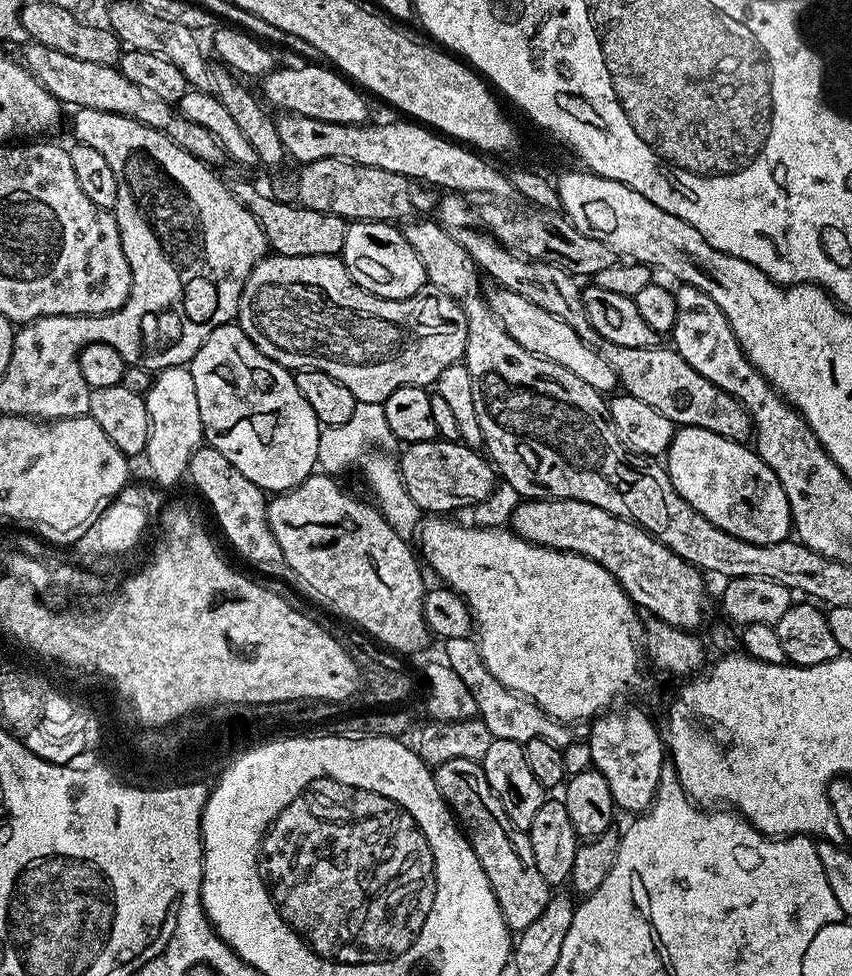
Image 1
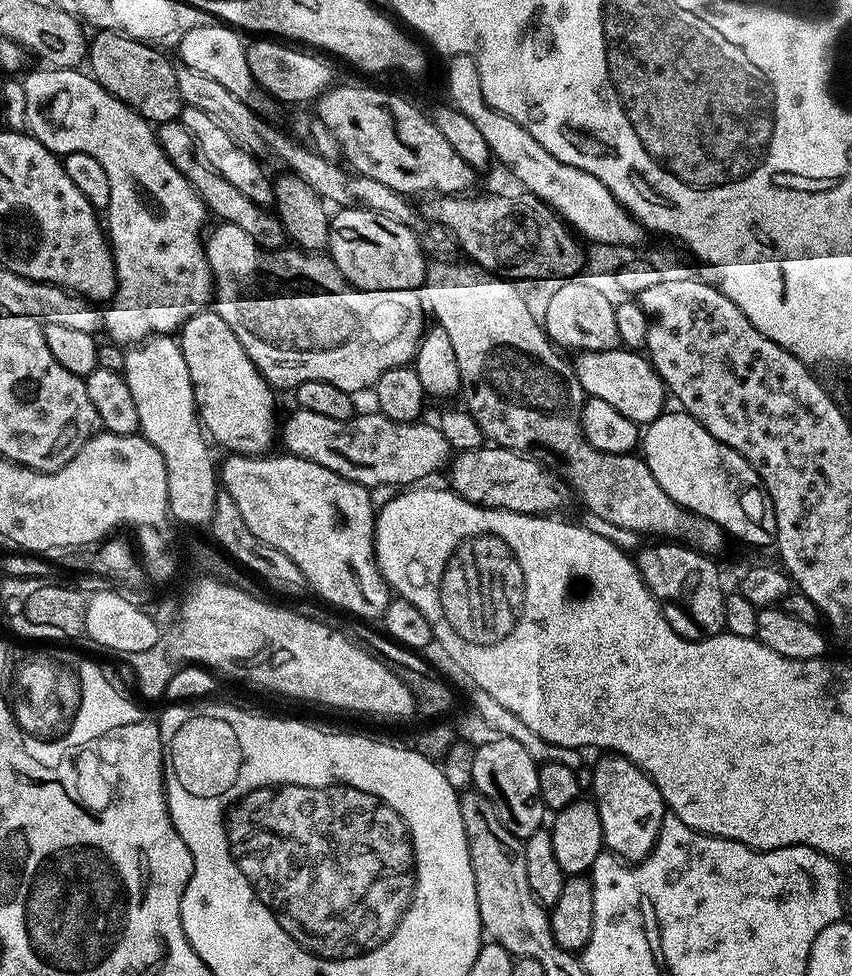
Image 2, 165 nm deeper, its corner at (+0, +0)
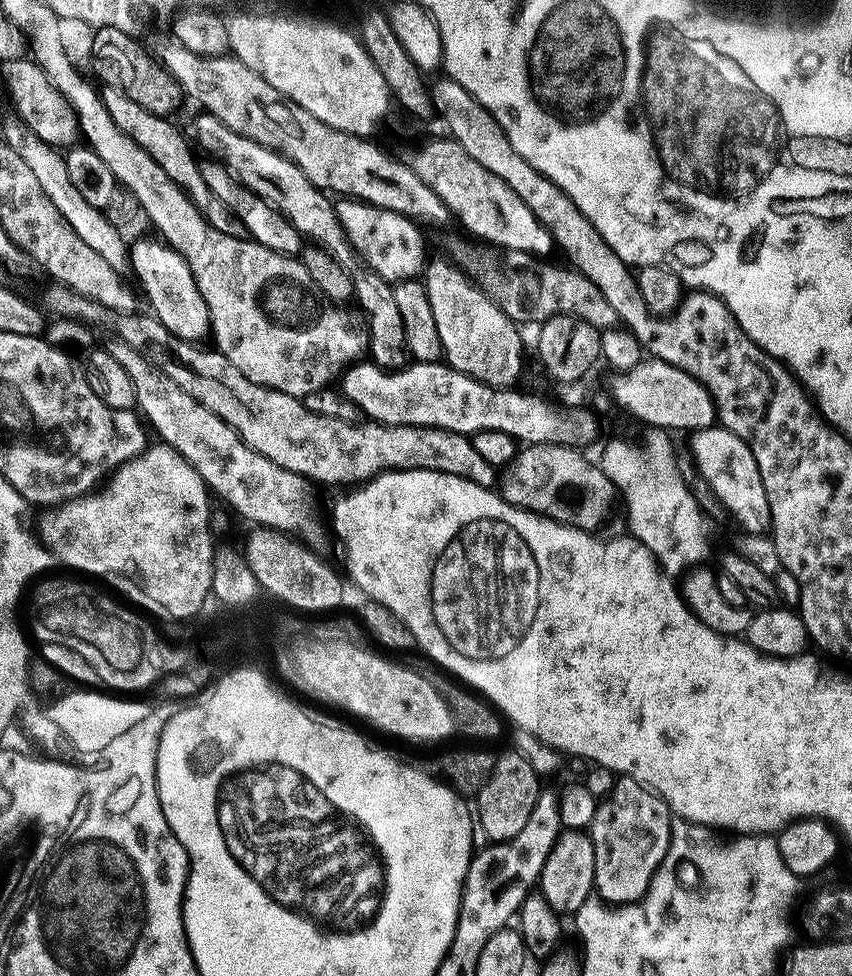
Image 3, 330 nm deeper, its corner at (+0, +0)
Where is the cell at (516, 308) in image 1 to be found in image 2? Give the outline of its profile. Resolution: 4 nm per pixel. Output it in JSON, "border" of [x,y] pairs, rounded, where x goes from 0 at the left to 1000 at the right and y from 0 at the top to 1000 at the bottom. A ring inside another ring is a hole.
{"border":[[[729,355],[705,361],[681,361],[677,366],[677,369],[674,369],[674,376],[687,407],[707,408],[707,412],[721,416],[721,420],[725,420],[725,424],[735,424],[735,428],[739,428],[752,436],[759,436],[764,430],[770,430],[775,423],[781,421],[779,406],[782,410],[782,399],[779,390],[770,382],[765,370],[761,368],[759,364]]]}

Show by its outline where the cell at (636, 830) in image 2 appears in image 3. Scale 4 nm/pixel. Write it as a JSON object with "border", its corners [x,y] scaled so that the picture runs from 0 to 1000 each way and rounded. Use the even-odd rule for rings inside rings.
{"border":[[[728,795],[701,823],[692,845],[698,917],[721,928],[750,922],[789,864],[791,837],[784,823],[742,795]]]}

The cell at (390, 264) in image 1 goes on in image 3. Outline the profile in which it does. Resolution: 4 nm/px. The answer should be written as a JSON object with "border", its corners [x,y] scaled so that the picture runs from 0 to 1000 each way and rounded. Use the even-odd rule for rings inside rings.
{"border":[[[399,203],[392,209],[394,222],[414,258],[450,287],[468,289],[492,284],[500,274],[498,246],[487,228],[478,221],[441,213],[419,203]]]}

